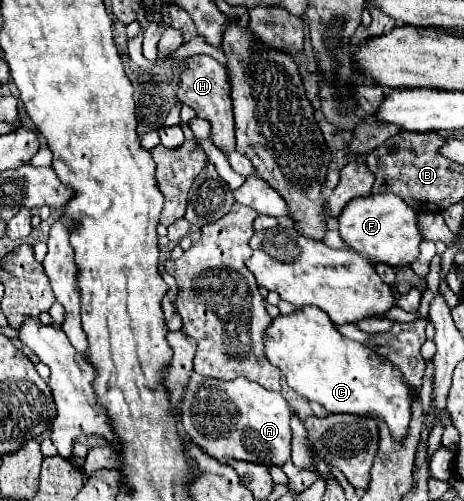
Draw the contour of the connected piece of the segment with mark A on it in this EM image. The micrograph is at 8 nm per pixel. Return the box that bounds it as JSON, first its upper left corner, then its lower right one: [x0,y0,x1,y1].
[180,371,292,465]

